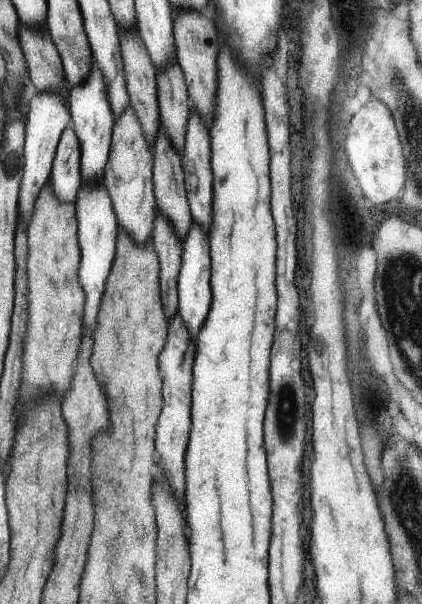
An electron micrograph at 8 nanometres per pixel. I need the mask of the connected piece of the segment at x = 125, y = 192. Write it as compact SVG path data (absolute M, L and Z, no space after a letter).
M128 106L115 119L114 128L111 130L110 154L103 178L108 187L111 205L114 207L120 229L124 229L128 236L139 245L150 241L156 218L154 180L151 178L153 172L154 151L143 134L135 110Z

